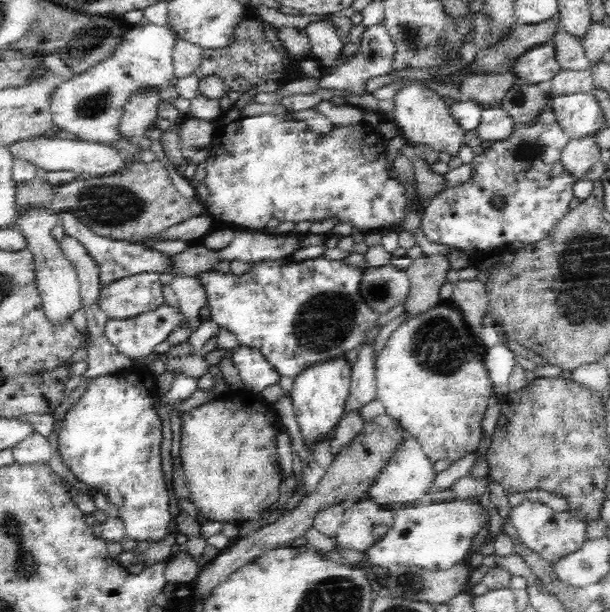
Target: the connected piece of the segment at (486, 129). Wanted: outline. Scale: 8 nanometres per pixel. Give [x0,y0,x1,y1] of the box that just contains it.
[477,107,514,143]

